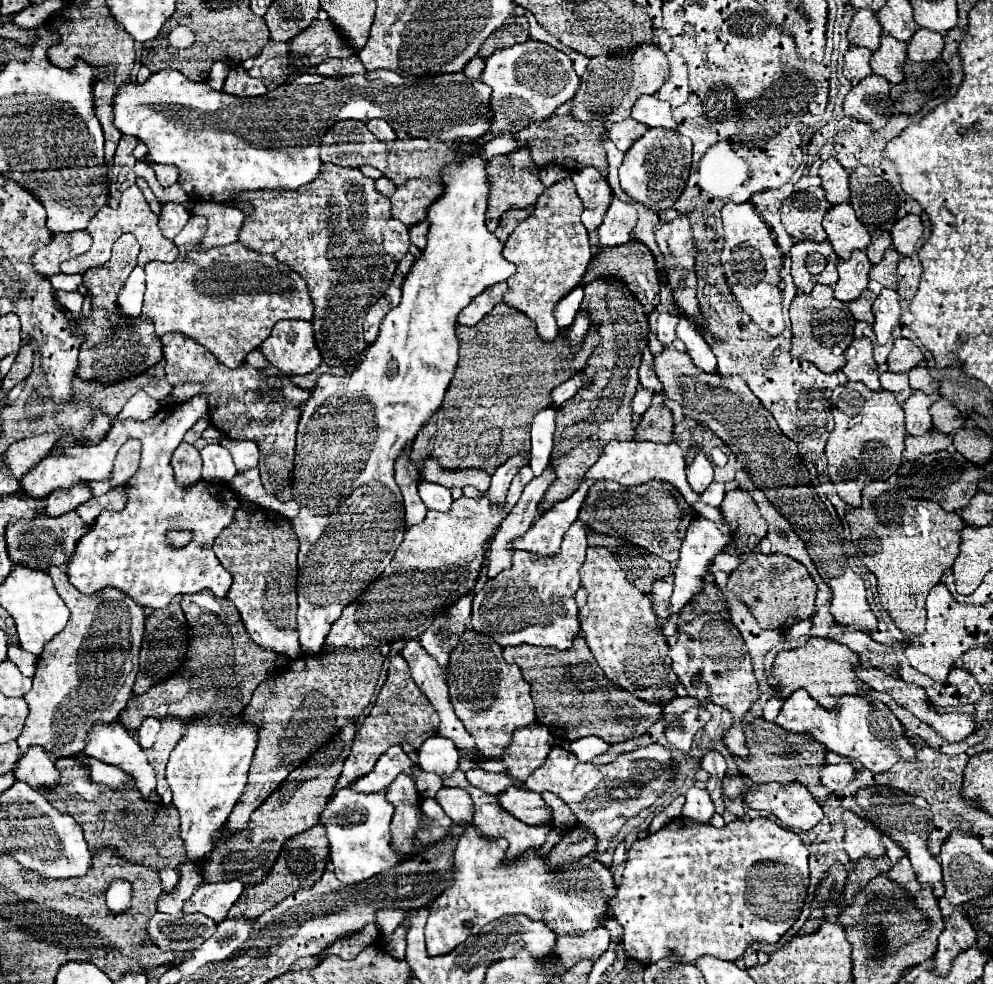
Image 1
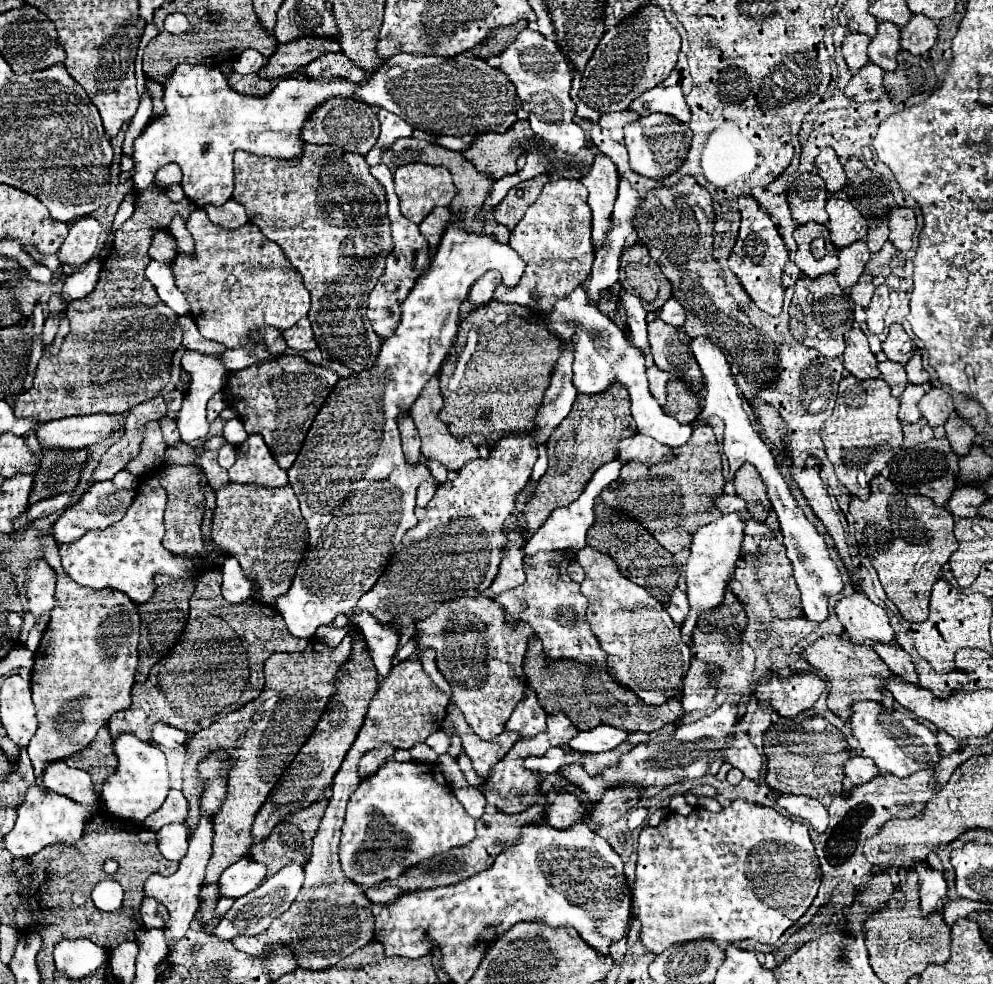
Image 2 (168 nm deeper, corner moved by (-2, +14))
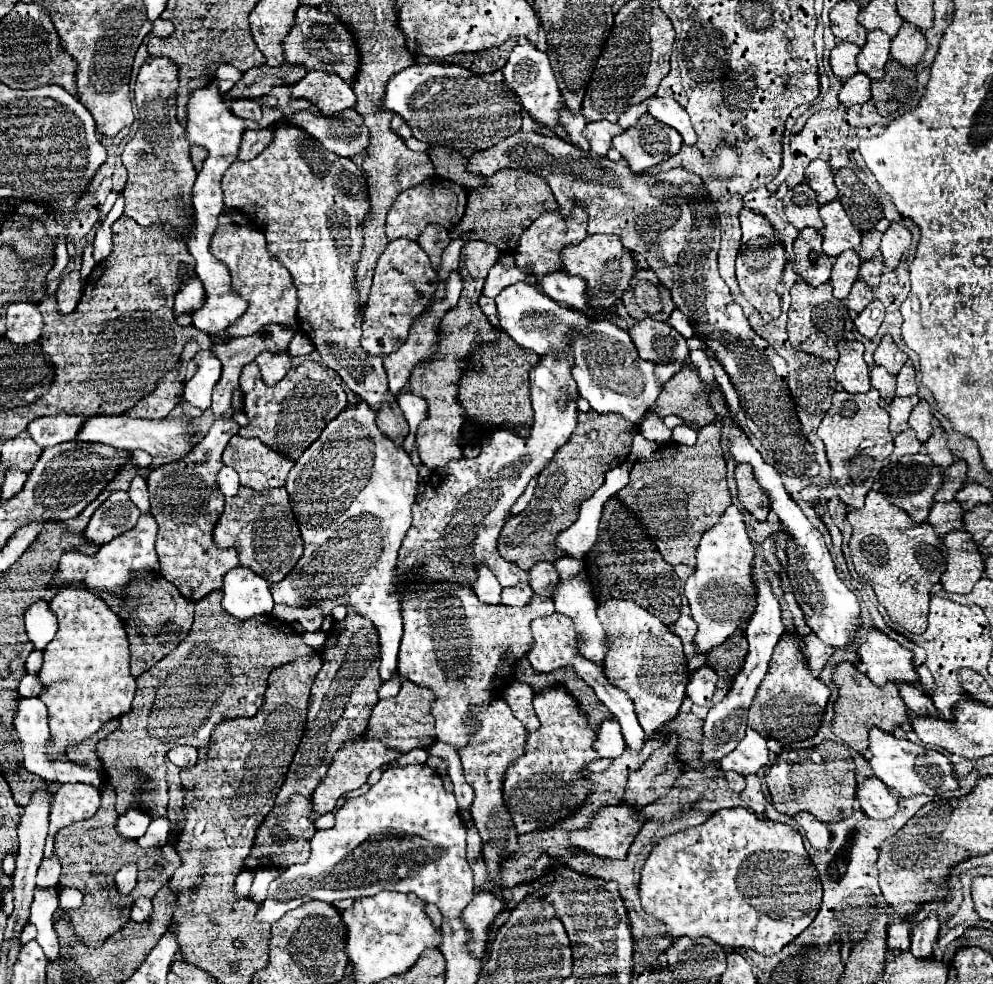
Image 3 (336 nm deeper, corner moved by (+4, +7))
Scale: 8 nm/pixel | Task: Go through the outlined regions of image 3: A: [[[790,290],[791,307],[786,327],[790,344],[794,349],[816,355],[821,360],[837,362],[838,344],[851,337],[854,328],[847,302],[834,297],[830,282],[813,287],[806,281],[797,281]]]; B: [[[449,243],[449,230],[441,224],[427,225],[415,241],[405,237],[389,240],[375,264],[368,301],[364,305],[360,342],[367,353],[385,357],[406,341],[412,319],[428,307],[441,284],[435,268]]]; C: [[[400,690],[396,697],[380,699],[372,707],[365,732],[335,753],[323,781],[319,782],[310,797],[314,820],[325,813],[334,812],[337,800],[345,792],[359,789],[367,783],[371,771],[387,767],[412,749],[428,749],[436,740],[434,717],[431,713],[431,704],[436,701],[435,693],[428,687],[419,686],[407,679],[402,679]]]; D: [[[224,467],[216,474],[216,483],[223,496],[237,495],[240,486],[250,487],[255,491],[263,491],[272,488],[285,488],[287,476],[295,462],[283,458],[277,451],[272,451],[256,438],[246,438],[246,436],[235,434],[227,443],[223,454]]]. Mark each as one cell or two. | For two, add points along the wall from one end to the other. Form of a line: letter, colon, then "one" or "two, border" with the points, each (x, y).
A: one
B: two, border (416, 239), (416, 242), (427, 255), (430, 264), (434, 268)
C: two, border (360, 738), (379, 740), (401, 754)
D: two, border (224, 466), (230, 466), (234, 470), (239, 477), (240, 485)

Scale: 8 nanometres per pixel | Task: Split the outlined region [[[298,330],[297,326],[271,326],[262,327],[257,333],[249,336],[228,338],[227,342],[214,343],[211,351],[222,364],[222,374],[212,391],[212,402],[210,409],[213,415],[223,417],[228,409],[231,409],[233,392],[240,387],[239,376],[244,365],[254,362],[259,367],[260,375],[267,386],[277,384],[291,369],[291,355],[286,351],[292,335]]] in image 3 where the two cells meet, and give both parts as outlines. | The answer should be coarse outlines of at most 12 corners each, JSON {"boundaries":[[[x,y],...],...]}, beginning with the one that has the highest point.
{"boundaries":[[[297,326],[262,327],[214,343],[222,374],[210,409],[223,417],[240,387],[244,365],[263,352],[288,349]],[[263,352],[254,357],[264,383],[273,386],[291,369],[291,355]]]}

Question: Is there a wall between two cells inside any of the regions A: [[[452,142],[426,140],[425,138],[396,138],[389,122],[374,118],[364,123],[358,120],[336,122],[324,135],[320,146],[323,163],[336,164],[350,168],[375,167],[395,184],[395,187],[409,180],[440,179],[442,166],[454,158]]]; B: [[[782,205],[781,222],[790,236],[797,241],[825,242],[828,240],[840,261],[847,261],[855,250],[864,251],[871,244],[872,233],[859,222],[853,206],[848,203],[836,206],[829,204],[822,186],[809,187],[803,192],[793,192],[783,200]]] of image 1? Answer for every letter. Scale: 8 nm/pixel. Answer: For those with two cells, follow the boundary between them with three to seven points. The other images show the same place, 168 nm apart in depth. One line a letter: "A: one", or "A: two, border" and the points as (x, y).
A: two, border (366, 123), (366, 127), (380, 140), (389, 141), (396, 139)
B: two, border (832, 205), (821, 218), (821, 225), (827, 239)

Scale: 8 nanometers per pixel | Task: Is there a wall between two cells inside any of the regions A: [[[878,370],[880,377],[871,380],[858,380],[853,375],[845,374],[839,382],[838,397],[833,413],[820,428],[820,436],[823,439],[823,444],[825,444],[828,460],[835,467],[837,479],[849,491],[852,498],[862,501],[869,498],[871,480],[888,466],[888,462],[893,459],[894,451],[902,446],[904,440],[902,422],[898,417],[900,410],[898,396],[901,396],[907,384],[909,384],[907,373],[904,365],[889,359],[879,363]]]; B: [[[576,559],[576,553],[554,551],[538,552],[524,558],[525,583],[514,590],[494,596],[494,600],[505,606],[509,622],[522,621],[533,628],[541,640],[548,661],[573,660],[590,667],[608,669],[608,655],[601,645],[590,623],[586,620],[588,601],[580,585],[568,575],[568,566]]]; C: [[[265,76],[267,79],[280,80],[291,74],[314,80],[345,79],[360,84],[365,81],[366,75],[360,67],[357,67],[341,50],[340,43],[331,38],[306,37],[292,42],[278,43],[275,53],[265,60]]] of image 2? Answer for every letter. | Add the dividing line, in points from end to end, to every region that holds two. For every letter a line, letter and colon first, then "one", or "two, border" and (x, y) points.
A: two, border (880, 376), (888, 385), (890, 393), (897, 397)
B: one
C: two, border (341, 52), (324, 53), (313, 59), (300, 72)

